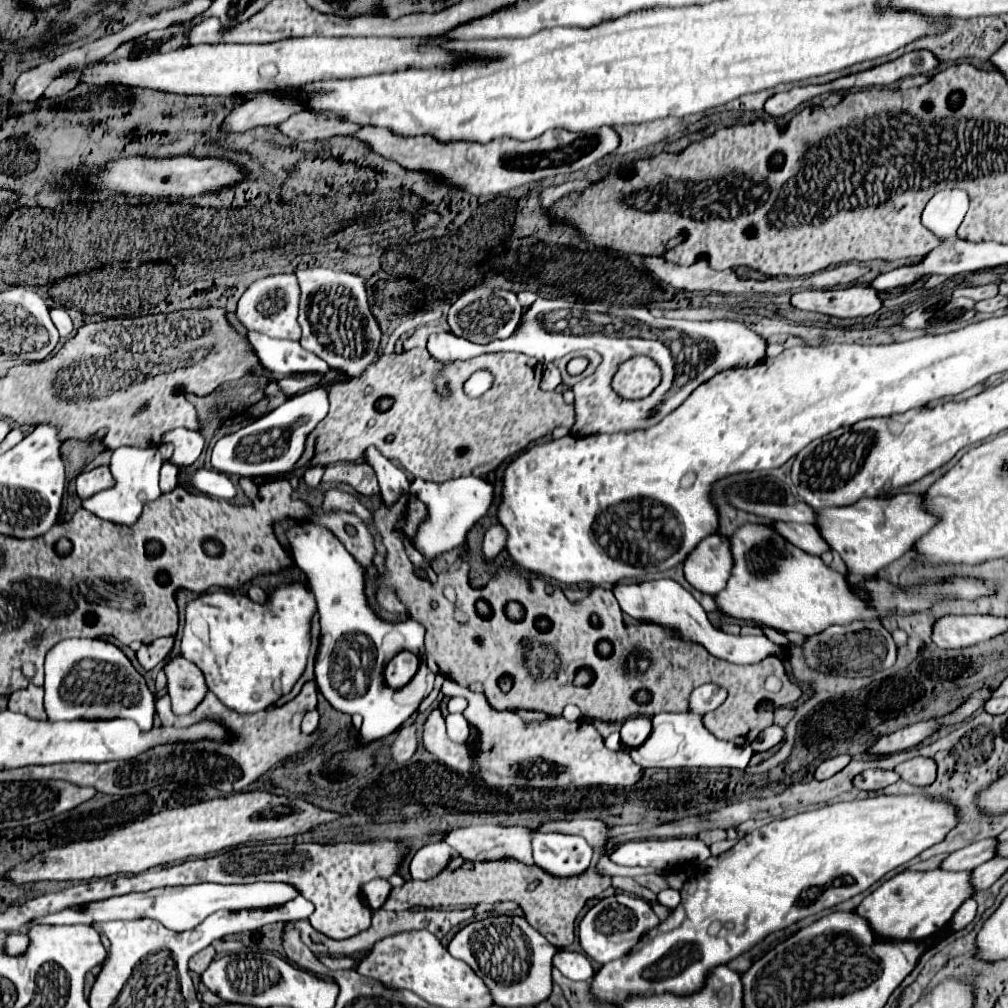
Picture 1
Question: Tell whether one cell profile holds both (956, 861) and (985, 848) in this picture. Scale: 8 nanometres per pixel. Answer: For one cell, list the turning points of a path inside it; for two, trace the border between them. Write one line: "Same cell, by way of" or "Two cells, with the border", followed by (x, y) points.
Same cell, by way of (977, 849)

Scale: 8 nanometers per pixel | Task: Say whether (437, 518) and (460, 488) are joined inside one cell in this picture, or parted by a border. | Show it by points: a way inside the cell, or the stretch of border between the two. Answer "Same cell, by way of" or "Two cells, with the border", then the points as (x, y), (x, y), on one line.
Same cell, by way of (454, 505)

